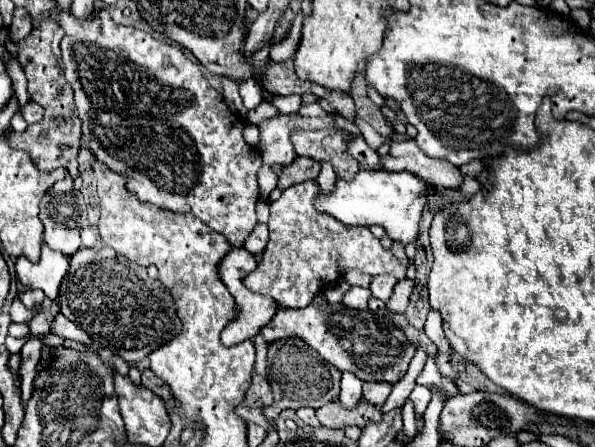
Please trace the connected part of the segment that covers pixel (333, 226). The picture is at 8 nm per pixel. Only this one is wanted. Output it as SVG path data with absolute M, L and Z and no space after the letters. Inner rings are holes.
M316 180L294 184L282 192L282 196L270 204L270 240L262 258L242 282L256 294L270 296L278 308L306 308L314 294L338 281L348 268L358 268L368 276L392 274L404 280L406 268L394 258L390 250L384 250L380 240L372 236L368 228L342 226L336 218L314 210L314 198L320 194Z

